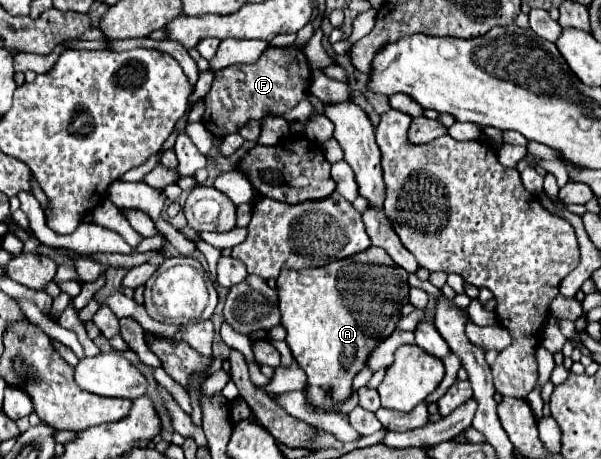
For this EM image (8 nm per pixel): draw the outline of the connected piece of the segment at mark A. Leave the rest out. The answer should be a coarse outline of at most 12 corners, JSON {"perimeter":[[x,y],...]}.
{"perimeter":[[332,261],[276,279],[306,397],[330,411],[396,329],[400,267]]}

